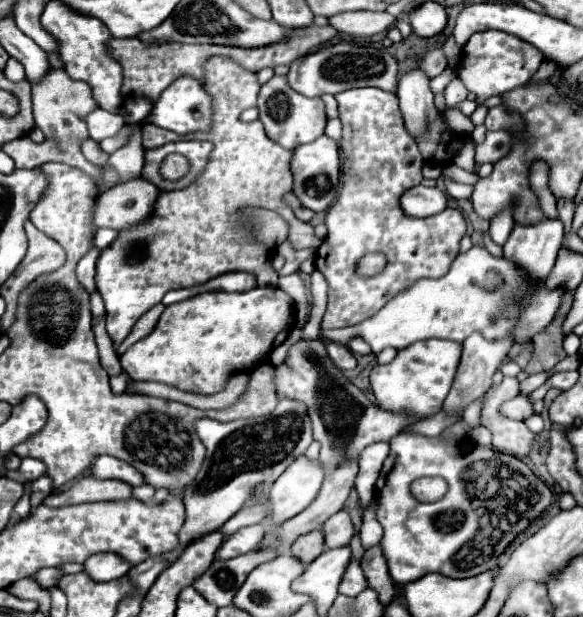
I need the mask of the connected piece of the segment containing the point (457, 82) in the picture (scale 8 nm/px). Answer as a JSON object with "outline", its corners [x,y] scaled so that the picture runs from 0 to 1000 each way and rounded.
{"outline":[[[787,126],[777,128],[767,141],[767,157],[768,167],[775,170],[784,170],[796,164],[804,149],[799,141],[794,138],[792,131]]]}

